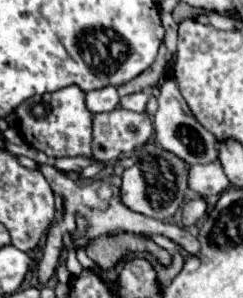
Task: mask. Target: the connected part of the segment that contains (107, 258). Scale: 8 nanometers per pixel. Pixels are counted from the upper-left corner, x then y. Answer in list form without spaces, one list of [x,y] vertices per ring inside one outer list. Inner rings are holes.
[[[116,232],[108,236],[98,236],[86,244],[86,254],[104,270],[110,270],[128,252],[150,252],[162,264],[170,264],[172,260],[172,256],[164,248],[160,248],[150,236],[144,234]]]

